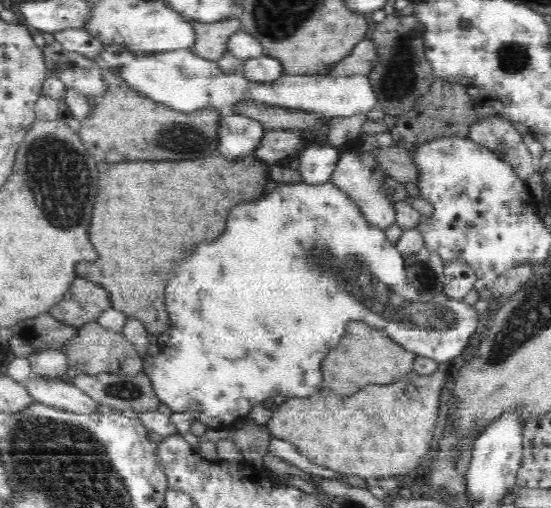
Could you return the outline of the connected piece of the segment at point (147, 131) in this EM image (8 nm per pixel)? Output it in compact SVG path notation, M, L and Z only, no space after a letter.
M104 68L103 82L105 92L100 97L100 101L94 105L92 111L87 111L86 117L80 121L78 136L82 144L88 149L88 154L98 157L100 161L110 161L110 163L120 163L120 161L144 161L150 155L150 161L184 161L190 157L208 157L216 155L218 152L218 132L217 122L224 112L214 108L202 108L196 112L179 112L163 103L150 99L149 96L140 94L133 89L126 81L122 80L114 71Z

